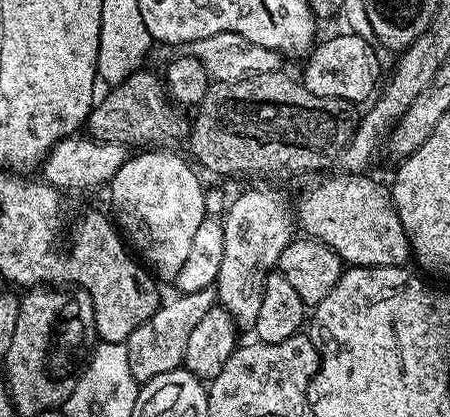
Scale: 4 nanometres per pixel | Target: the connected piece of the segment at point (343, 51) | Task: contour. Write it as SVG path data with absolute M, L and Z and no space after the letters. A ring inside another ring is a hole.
M344 30L341 36L322 40L313 47L303 61L303 64L305 63L304 76L302 75L304 88L310 90L310 94L318 94L318 98L338 98L353 102L366 99L367 101L381 83L380 60L376 57L377 49L373 41L366 36L357 36L351 30Z

